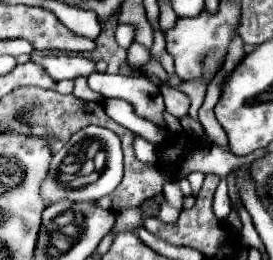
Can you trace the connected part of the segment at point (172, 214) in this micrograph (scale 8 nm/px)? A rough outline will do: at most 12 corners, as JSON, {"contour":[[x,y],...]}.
{"contour":[[162,204],[156,218],[176,222],[178,210],[170,204]]}

